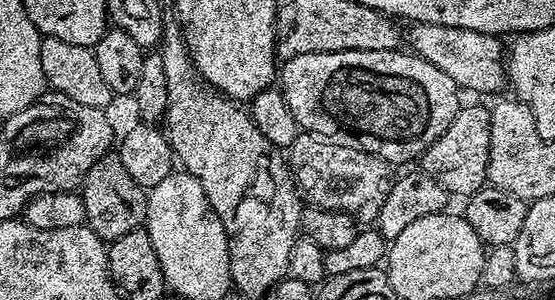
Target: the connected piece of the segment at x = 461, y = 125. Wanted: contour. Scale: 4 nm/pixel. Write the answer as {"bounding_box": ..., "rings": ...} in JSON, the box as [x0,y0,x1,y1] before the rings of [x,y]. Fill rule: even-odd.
{"bounding_box":[420,104,492,199],"rings":[[[463,104],[459,108],[456,119],[448,123],[448,131],[432,143],[420,158],[421,172],[436,179],[455,198],[465,199],[474,194],[477,189],[487,184],[486,172],[490,169],[490,140],[492,139],[492,123],[490,109],[482,105]]]}

